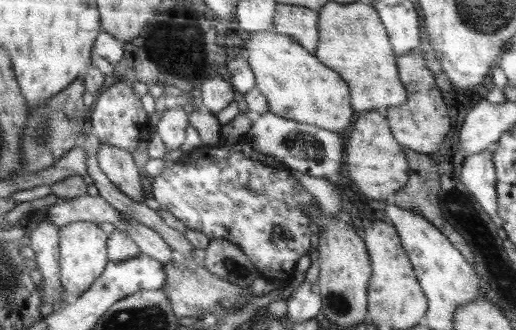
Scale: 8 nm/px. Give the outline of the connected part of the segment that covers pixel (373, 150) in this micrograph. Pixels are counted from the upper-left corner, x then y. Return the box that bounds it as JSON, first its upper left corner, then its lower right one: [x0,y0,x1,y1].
[344,110,409,200]

